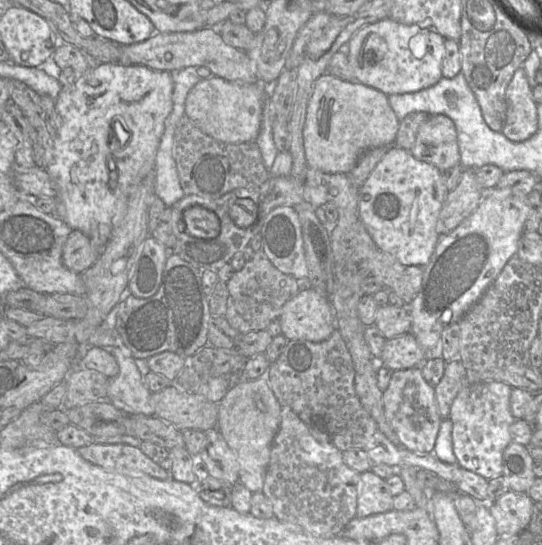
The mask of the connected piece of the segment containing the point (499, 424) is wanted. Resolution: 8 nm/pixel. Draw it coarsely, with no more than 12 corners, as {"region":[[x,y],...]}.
{"region":[[466,384],[452,402],[458,465],[502,475],[512,387]]}

